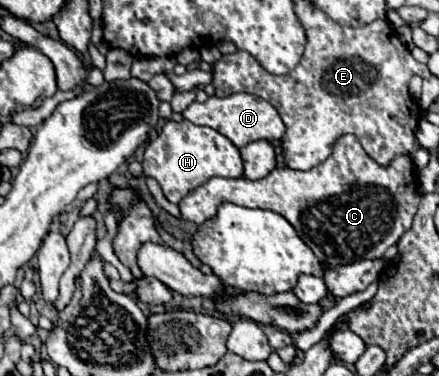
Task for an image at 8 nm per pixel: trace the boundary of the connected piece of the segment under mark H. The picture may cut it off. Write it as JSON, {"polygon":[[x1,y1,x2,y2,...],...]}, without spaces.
{"polygon":[[166,121,158,137,146,147,142,159,144,175,154,177,168,201,178,203,188,191,206,183,212,177,242,177,240,151,230,139,212,127,200,127,190,121]]}

